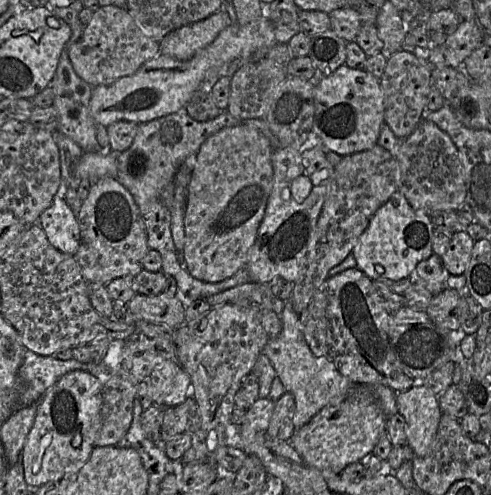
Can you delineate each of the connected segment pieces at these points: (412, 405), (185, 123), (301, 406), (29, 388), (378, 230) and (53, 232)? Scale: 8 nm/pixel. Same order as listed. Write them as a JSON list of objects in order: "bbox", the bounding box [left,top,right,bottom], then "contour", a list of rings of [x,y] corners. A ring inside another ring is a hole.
[{"bbox":[396,385,442,457],"contour":[[[414,385],[407,391],[396,393],[396,405],[406,422],[407,444],[415,457],[426,456],[442,417],[438,396],[426,386]]]},{"bbox":[115,107,283,308],"contour":[[[182,107],[175,113],[137,124],[137,133],[131,146],[120,153],[115,153],[117,161],[116,178],[131,193],[140,210],[147,231],[147,244],[150,249],[157,250],[161,254],[161,271],[176,279],[177,293],[175,297],[178,297],[183,302],[184,307],[187,308],[196,299],[206,298],[251,282],[246,267],[242,267],[231,277],[216,283],[196,279],[188,272],[181,263],[181,261],[185,261],[183,253],[182,255],[178,253],[173,241],[171,215],[163,200],[163,192],[164,188],[173,182],[178,168],[184,161],[193,159],[205,140],[223,128],[240,124],[250,125],[268,138],[273,149],[283,148],[267,123],[262,118],[237,120],[227,110],[222,110],[212,120],[196,121],[189,116],[186,108]]]},{"bbox":[262,301,355,431],"contour":[[[286,301],[282,313],[278,315],[282,322],[282,330],[277,337],[268,340],[262,353],[269,358],[286,392],[294,396],[293,425],[296,431],[324,407],[341,402],[355,385],[342,376],[326,359],[314,356],[305,340],[299,315],[294,311],[290,301]]]},{"bbox":[17,349,112,409],"contour":[[[26,349],[17,374],[17,409],[38,404],[43,394],[60,377],[74,370],[87,371],[102,384],[112,377],[110,369],[102,362],[83,363],[75,360],[74,357],[69,360],[59,360],[54,356],[43,356]]]},{"bbox":[352,191,433,281],"contour":[[[396,191],[372,216],[367,228],[359,237],[352,254],[356,259],[356,268],[361,270],[372,281],[389,279],[398,281],[407,278],[414,271],[416,265],[427,258],[432,252],[433,227],[429,215],[413,208],[407,199]]]},{"bbox":[37,195,80,255],"contour":[[[55,195],[51,205],[40,214],[37,224],[56,249],[75,255],[80,244],[80,227],[77,216],[62,195]]]}]

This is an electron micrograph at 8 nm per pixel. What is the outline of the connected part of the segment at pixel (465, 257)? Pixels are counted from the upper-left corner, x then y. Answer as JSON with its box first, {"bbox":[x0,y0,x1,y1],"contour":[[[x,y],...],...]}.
{"bbox":[441,231,475,275],"contour":[[[457,231],[452,234],[441,263],[447,274],[461,275],[468,265],[472,247],[475,241],[466,231]]]}

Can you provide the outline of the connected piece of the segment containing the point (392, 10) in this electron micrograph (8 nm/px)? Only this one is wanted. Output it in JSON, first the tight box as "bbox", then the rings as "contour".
{"bbox":[376,2,412,60],"contour":[[[386,2],[378,9],[376,27],[378,37],[383,43],[381,54],[388,60],[401,50],[408,33],[408,20],[412,14],[402,13],[391,2]]]}

